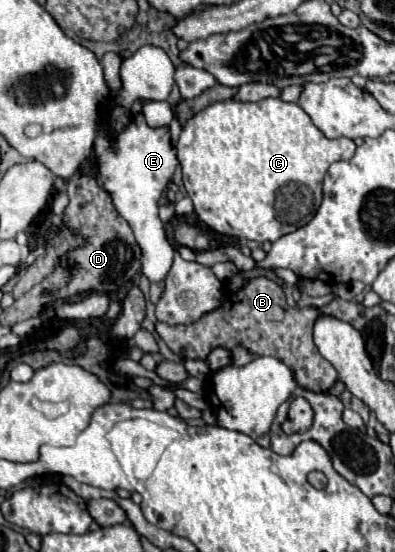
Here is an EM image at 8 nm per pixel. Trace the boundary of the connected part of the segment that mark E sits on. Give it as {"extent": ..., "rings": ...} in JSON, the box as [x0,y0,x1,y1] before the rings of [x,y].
{"extent":[94,114,178,282],"rings":[[[144,114],[132,116],[130,124],[112,136],[98,134],[94,142],[96,154],[96,182],[112,198],[114,210],[130,224],[134,236],[142,248],[142,274],[150,282],[162,282],[172,266],[174,248],[166,238],[164,224],[158,216],[158,198],[172,182],[178,165],[176,146],[172,146],[170,128],[150,128],[144,120]]]}

